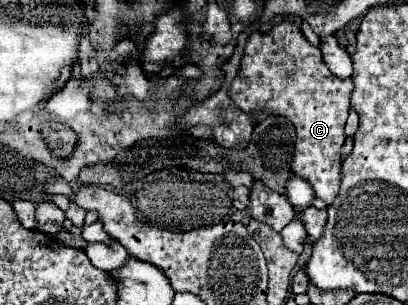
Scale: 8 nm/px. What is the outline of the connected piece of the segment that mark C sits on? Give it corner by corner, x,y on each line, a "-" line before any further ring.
283,21
271,33
265,33
265,35
253,33
249,37
249,41
245,45
245,55
243,55
241,69
239,69
233,85
231,85
231,99
243,111
261,113
257,121
261,121
269,113
289,117
289,121
295,125
295,131
297,131
291,171
297,177
309,181
309,185
313,187
315,195
329,205
337,197
337,191
339,191
339,185
341,185
341,165
343,165
341,149
345,145
345,131
343,131
343,127
345,127
347,113
349,113
351,89
353,89
351,79
345,79
345,81
337,79
325,67
321,51
317,47
309,45
309,41
303,37
301,29
297,25
293,25
293,23

